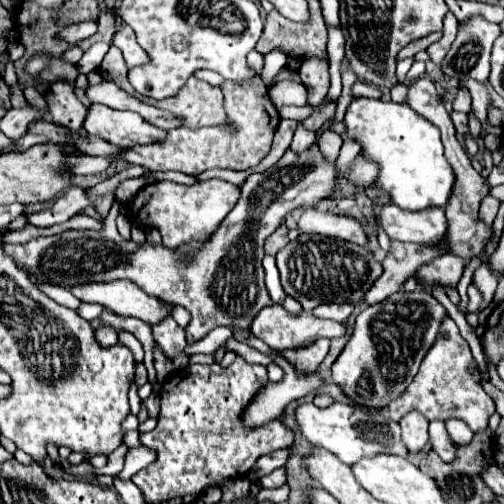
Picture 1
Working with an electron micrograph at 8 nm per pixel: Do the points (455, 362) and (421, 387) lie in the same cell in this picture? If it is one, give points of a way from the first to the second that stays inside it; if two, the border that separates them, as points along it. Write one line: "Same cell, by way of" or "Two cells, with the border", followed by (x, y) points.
Same cell, by way of (428, 379)

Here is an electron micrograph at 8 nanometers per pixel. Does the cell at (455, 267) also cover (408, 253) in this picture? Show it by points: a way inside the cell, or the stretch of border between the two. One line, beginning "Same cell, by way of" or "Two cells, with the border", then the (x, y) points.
Two cells, with the border (415, 277), (418, 268), (423, 267), (424, 264), (428, 264), (428, 262), (446, 252)

